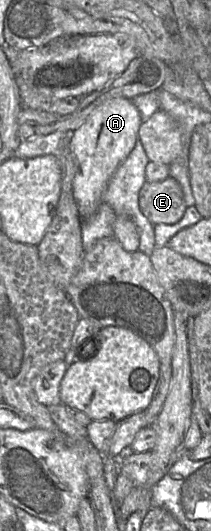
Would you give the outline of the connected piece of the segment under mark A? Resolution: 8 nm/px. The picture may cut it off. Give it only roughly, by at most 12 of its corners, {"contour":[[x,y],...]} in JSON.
{"contour":[[132,99],[98,106],[73,132],[73,197],[101,205],[143,120]]}

